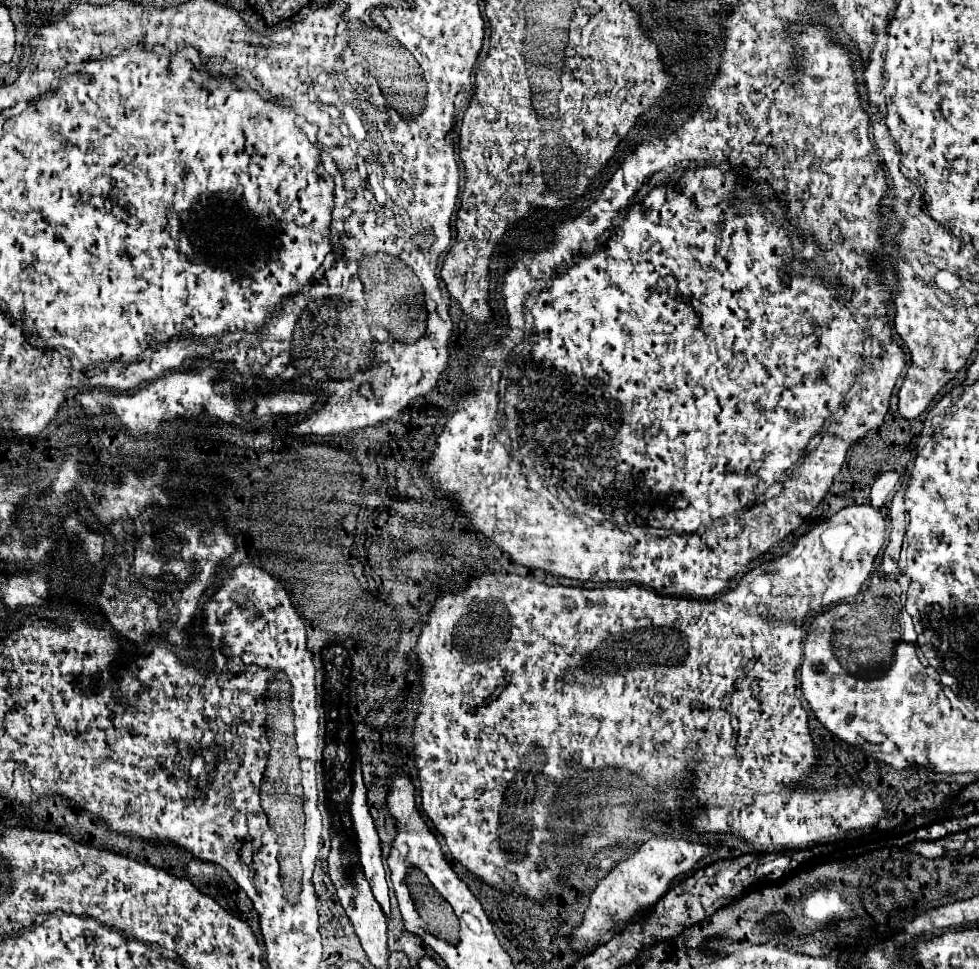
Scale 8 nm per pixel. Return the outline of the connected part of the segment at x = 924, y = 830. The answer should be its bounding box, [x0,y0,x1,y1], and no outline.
[913,819,959,841]

